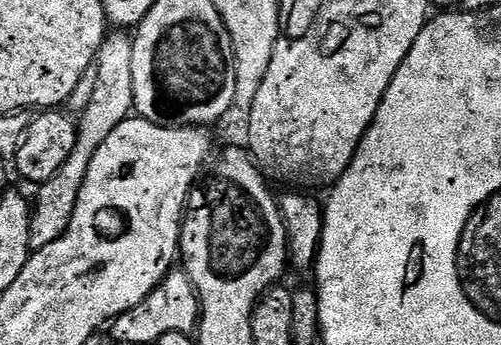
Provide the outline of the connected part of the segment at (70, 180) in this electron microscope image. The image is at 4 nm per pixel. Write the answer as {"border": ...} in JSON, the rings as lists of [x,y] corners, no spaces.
{"border":[[[112,29],[105,34],[102,47],[97,53],[99,65],[97,84],[87,107],[77,120],[76,141],[70,158],[59,172],[39,186],[38,203],[32,212],[31,245],[33,250],[41,249],[58,238],[69,227],[77,205],[78,193],[85,181],[86,171],[94,154],[106,141],[110,132],[122,121],[131,116],[133,103],[133,45],[131,34],[124,29]]]}

